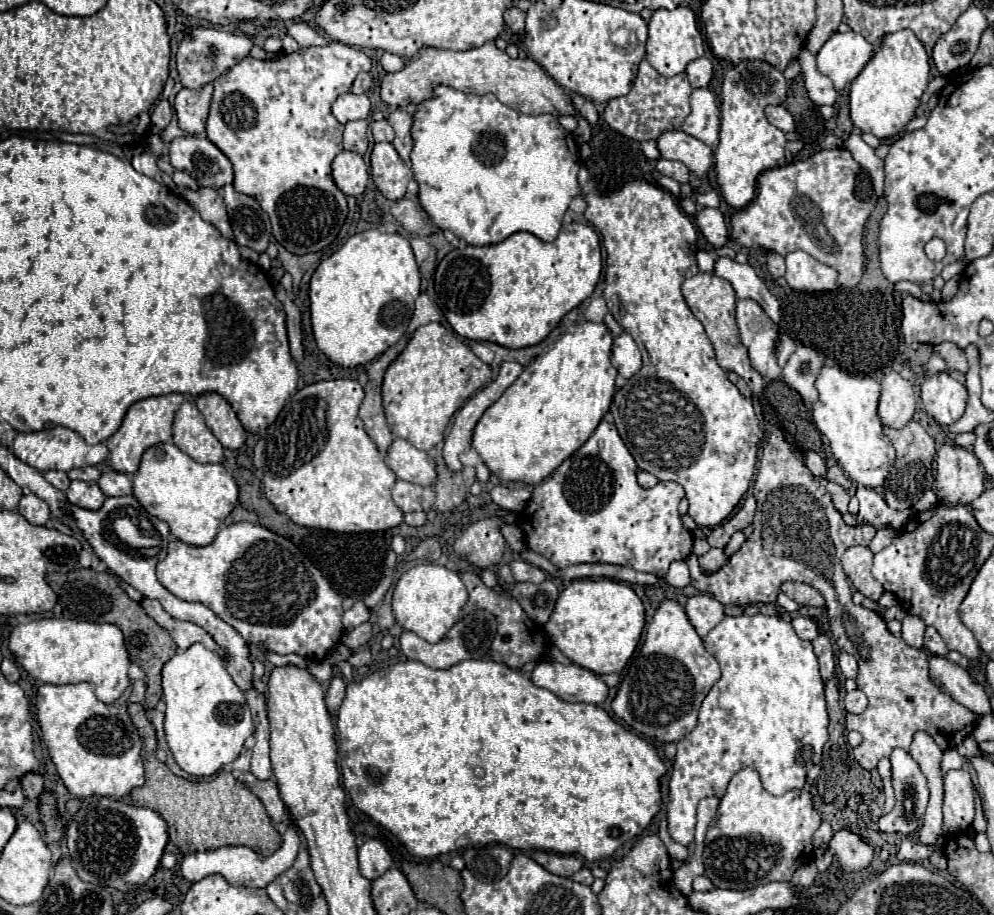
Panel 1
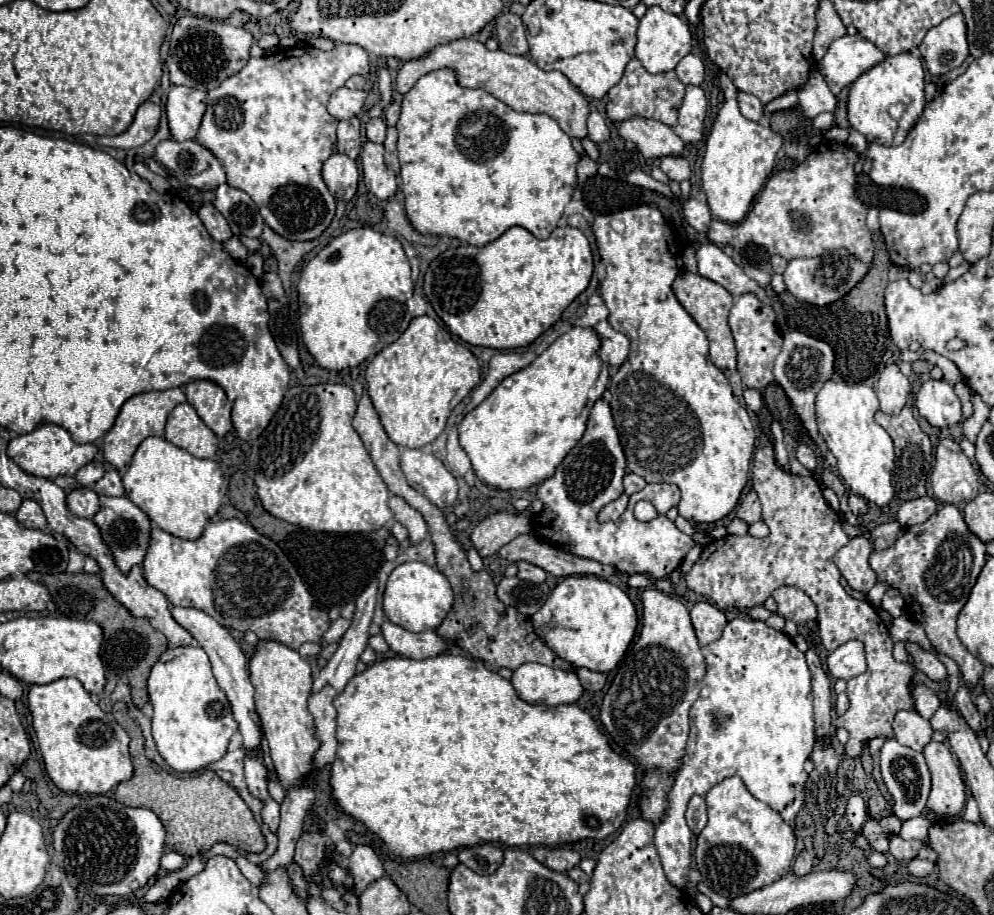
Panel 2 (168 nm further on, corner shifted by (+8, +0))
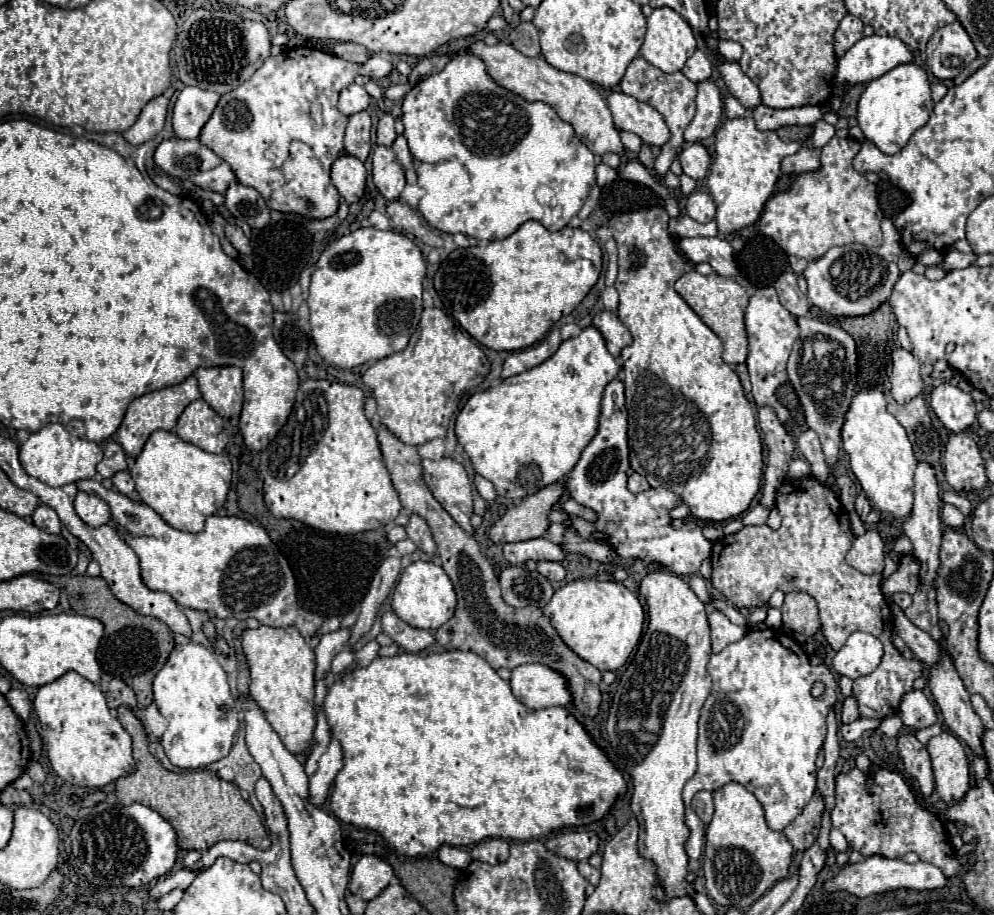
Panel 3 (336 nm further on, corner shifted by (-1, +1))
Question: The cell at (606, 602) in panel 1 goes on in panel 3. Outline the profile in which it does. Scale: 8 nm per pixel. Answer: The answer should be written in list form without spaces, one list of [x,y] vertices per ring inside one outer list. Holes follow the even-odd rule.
[[[574,580],[554,592],[550,604],[544,606],[544,614],[552,626],[580,658],[596,666],[598,670],[618,670],[636,648],[644,628],[644,610],[634,592],[620,582],[598,580]]]

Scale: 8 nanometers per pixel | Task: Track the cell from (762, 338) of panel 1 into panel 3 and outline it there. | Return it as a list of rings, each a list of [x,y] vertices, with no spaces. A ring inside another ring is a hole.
[[[772,286],[768,288],[758,288],[752,296],[750,296],[750,304],[746,308],[746,330],[748,330],[748,372],[750,372],[750,380],[752,380],[752,396],[756,406],[770,406],[774,408],[778,420],[782,424],[788,422],[790,412],[788,408],[784,408],[778,400],[776,400],[776,388],[780,384],[784,384],[788,380],[786,374],[786,362],[788,356],[792,352],[792,344],[798,338],[798,322],[796,318],[778,302],[778,294]]]

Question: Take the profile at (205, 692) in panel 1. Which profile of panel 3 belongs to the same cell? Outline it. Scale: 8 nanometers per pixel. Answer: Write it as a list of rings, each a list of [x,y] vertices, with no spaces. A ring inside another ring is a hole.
[[[194,642],[176,644],[166,666],[154,678],[154,702],[160,714],[170,722],[160,742],[174,766],[196,770],[230,752],[240,720],[228,676],[210,648]]]

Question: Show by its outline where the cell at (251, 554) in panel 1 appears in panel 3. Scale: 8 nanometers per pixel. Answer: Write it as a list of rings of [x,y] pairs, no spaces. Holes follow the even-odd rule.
[[[96,478],[80,480],[76,486],[108,502],[116,528],[120,534],[126,532],[124,542],[140,558],[140,576],[150,590],[166,592],[176,604],[206,610],[218,618],[246,620],[252,616],[274,628],[296,626],[306,640],[322,624],[322,616],[298,606],[294,574],[262,526],[236,516],[208,516],[202,532],[182,532],[166,524],[144,502],[108,490]]]

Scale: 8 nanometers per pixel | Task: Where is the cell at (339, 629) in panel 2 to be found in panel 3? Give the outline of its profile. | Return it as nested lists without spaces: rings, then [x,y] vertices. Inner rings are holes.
[[[342,628],[330,634],[324,634],[320,644],[316,646],[316,680],[324,680],[330,674],[330,664],[334,660],[334,656],[348,644],[350,640],[350,630]]]

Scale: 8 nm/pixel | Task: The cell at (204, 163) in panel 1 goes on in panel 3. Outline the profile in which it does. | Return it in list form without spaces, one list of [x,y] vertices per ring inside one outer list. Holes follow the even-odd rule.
[[[180,138],[164,140],[154,152],[154,162],[172,178],[190,180],[202,190],[212,190],[220,194],[224,194],[230,182],[236,180],[236,174],[232,172],[232,168],[220,156],[216,156],[208,146],[200,144],[200,140],[180,140]]]

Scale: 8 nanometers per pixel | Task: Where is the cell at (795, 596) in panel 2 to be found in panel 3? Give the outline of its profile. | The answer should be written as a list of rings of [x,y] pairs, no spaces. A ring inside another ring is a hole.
[[[804,592],[786,594],[782,606],[782,624],[804,636],[814,636],[820,630],[816,600]]]

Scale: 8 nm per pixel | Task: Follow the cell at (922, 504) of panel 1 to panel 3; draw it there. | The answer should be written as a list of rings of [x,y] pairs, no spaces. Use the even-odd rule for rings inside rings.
[[[944,504],[944,522],[948,524],[948,526],[952,526],[952,528],[962,528],[964,526],[964,522],[966,522],[966,518],[964,518],[964,514],[953,506],[952,504]]]

